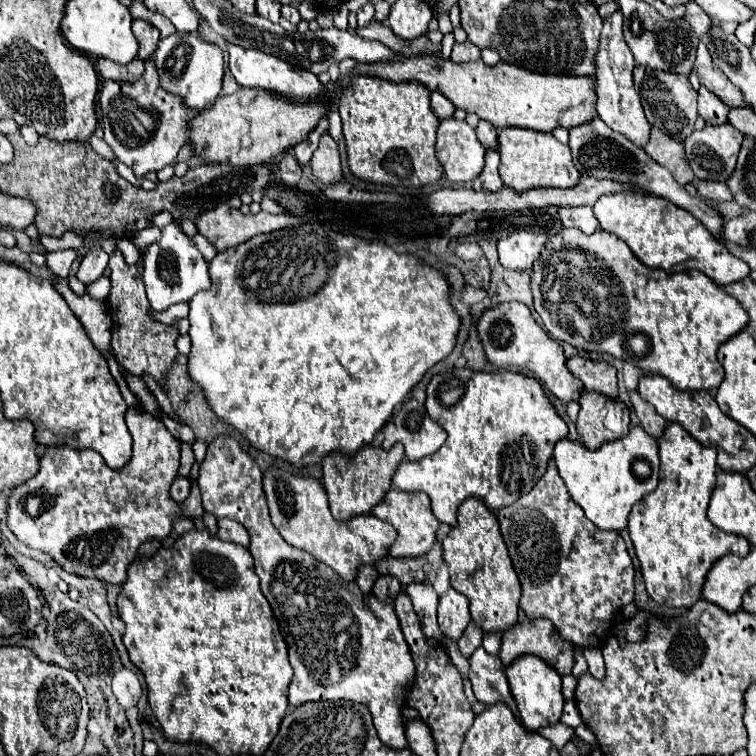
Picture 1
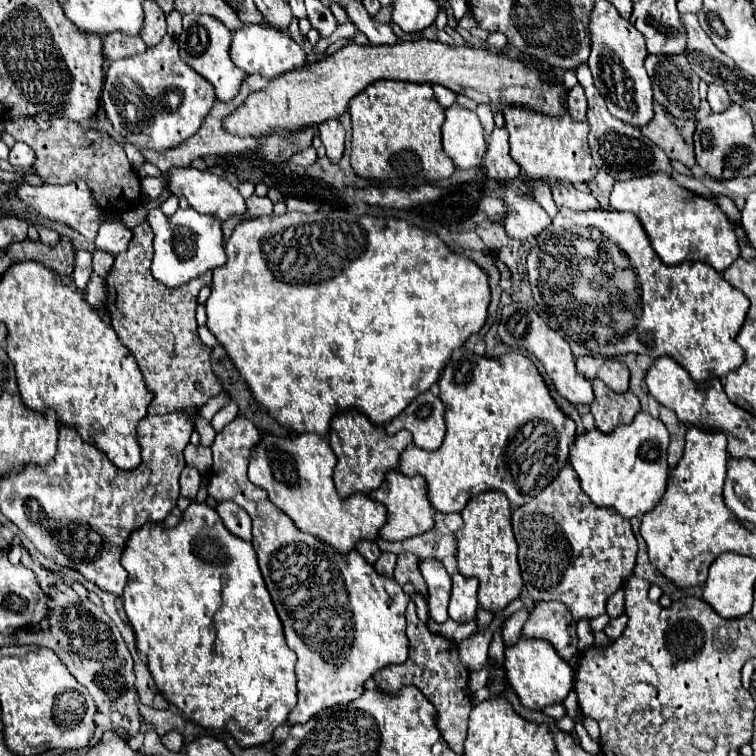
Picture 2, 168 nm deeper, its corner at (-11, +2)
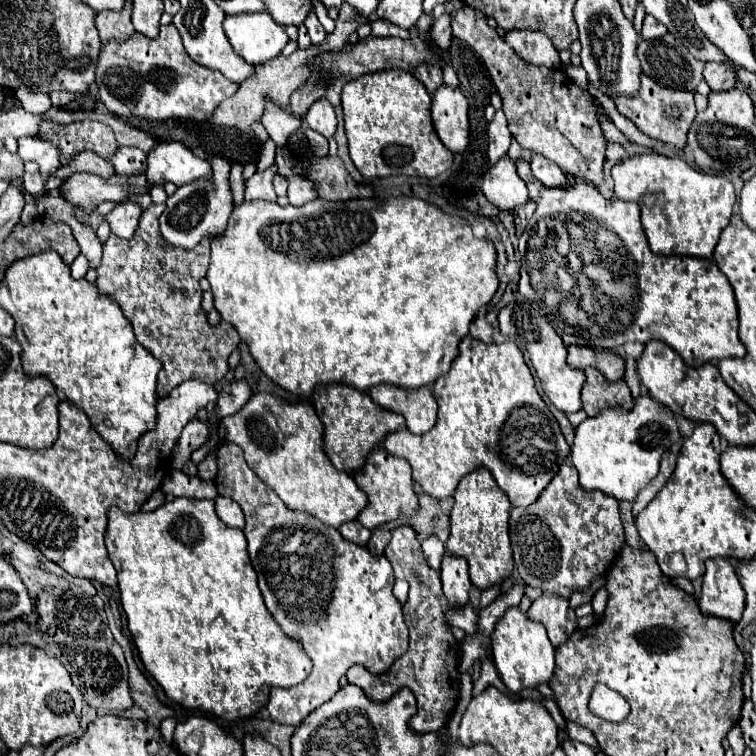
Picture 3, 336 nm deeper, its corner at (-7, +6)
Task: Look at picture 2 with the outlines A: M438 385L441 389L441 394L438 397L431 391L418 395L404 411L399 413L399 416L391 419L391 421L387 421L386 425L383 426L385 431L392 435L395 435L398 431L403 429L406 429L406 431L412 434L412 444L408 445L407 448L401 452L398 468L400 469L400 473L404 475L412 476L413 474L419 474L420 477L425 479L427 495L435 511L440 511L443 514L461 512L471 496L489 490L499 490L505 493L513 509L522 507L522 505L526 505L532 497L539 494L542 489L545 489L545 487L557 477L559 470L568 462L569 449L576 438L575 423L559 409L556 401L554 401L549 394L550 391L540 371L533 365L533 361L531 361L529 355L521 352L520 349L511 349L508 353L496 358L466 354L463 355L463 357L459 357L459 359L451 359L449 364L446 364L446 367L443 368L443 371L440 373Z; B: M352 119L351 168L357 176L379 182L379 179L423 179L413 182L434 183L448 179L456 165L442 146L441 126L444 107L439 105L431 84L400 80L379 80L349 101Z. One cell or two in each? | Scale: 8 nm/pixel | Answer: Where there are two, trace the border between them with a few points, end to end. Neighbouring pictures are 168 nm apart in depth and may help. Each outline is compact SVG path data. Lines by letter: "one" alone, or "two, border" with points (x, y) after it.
A: two, border (439, 396), (444, 405), (445, 433), (442, 442), (433, 450), (420, 449), (412, 444)
B: one

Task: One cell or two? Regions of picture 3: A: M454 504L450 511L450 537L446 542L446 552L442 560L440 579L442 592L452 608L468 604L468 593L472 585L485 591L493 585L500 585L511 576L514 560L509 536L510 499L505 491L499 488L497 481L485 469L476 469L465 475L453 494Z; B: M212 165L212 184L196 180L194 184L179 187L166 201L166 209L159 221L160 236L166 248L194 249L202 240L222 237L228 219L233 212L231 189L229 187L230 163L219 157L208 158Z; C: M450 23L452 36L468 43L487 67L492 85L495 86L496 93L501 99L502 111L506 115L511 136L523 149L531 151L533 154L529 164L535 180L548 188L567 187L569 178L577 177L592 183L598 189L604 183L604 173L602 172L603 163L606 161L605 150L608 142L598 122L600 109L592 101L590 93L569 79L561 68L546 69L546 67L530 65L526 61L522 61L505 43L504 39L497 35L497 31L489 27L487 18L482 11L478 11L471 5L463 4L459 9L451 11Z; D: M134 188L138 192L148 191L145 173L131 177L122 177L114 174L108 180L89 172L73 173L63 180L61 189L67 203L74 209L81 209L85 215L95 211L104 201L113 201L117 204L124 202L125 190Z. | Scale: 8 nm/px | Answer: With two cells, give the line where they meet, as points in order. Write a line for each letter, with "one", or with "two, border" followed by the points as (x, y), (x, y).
A: two, border (446, 552), (460, 556), (466, 561), (472, 584)
B: one
C: two, border (533, 154), (535, 153), (551, 160), (569, 177)
D: one

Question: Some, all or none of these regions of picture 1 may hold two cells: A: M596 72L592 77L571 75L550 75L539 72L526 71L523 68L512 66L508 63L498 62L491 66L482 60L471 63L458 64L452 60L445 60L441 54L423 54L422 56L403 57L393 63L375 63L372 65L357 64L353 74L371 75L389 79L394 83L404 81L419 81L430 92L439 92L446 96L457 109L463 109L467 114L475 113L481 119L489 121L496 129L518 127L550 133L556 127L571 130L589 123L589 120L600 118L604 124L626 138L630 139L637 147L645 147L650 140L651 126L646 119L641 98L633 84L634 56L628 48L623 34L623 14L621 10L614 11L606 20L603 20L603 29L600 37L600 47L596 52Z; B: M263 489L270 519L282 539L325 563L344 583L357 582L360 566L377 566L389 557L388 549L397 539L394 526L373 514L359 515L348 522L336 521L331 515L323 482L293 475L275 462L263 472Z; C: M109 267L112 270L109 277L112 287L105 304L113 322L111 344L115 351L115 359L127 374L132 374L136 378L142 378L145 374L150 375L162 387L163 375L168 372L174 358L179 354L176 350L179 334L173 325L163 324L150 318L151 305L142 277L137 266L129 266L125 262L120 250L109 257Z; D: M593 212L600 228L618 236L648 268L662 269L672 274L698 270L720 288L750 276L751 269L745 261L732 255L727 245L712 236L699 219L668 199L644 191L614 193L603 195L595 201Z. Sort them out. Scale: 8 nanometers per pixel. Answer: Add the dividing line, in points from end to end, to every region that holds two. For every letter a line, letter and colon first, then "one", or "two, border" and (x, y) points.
A: two, border (592, 76), (593, 89), (596, 94), (596, 110), (599, 117)
B: one
C: one
D: one

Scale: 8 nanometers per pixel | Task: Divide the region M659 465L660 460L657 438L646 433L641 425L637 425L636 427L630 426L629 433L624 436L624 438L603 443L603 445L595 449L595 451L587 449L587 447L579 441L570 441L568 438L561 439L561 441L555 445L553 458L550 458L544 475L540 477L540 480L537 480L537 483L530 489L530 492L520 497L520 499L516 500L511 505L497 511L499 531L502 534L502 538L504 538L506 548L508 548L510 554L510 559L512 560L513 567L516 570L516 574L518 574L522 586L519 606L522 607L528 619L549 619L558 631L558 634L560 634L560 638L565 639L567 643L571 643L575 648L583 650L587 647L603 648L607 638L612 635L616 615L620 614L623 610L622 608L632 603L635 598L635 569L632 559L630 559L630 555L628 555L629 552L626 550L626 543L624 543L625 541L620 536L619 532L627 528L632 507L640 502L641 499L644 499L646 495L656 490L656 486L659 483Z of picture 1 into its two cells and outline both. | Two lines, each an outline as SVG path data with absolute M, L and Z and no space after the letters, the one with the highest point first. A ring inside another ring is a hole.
M641 425L630 426L624 438L603 443L595 451L587 449L579 441L561 439L555 445L553 461L572 500L601 531L626 529L632 507L653 493L659 483L657 438L646 433Z
M553 458L529 493L497 511L499 531L522 586L519 606L528 619L549 619L560 638L575 648L603 648L612 635L616 615L635 598L635 569L626 543L616 531L601 531L572 500Z

